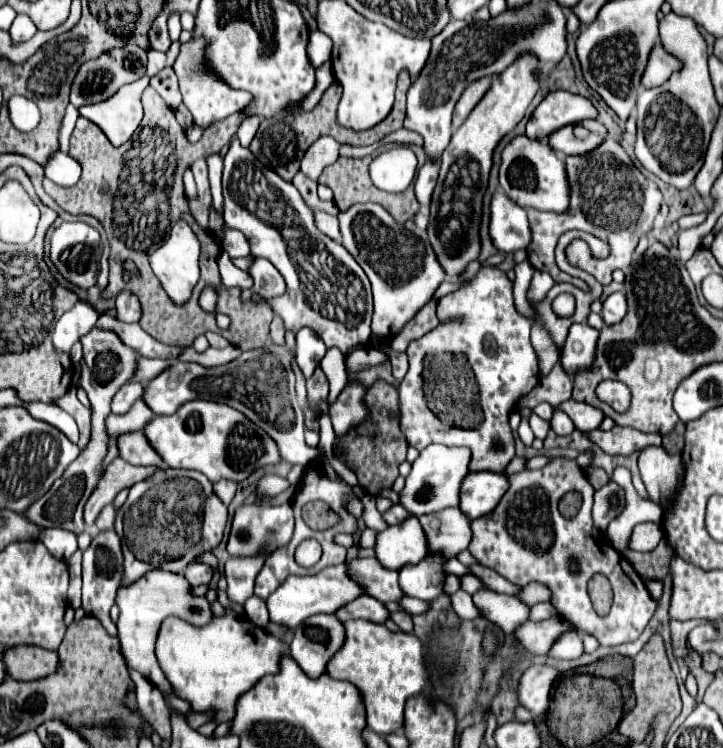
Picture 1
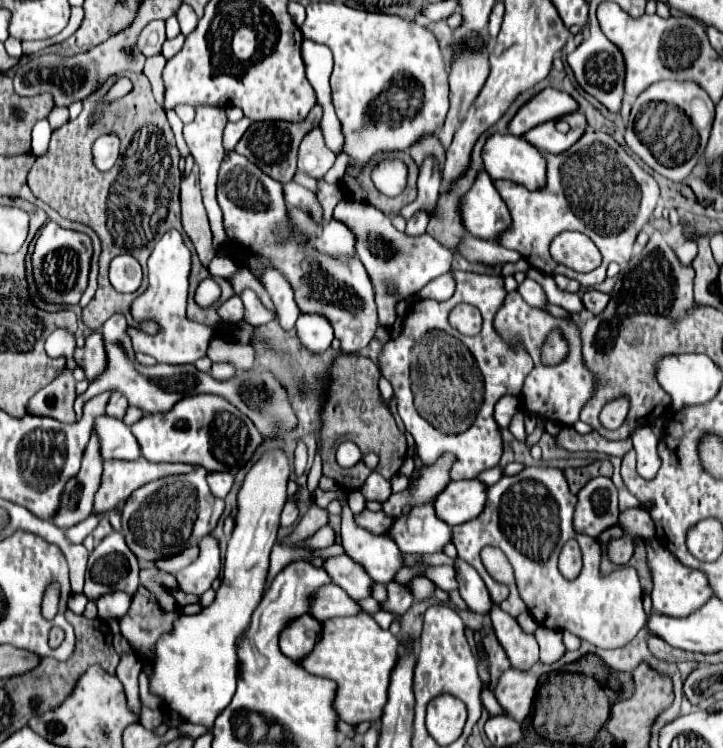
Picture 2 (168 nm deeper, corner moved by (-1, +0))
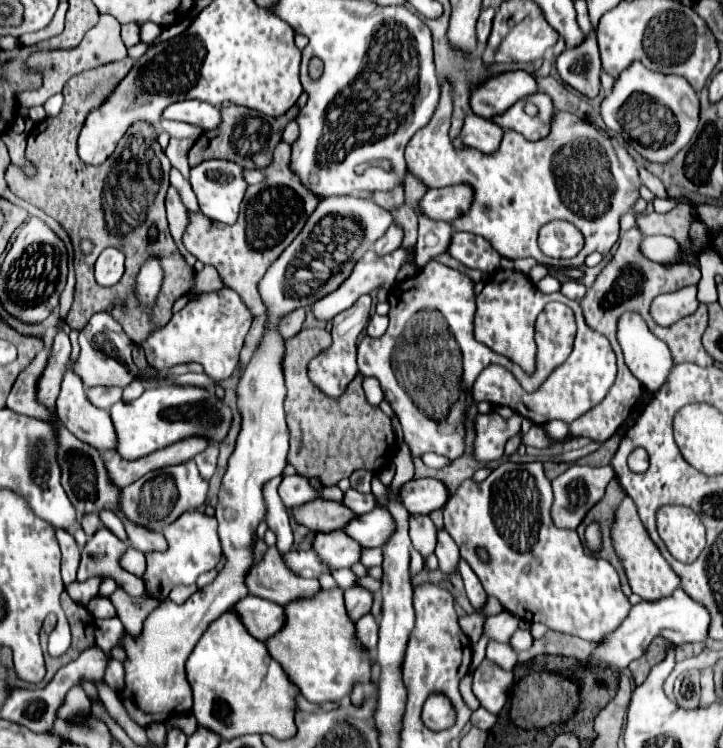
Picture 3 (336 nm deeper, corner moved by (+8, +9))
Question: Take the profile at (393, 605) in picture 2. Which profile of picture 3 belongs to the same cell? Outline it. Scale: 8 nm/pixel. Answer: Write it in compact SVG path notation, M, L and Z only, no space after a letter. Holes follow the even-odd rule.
M348 588L344 592L344 604L348 608L348 616L352 618L352 622L356 622L370 612L372 592L366 588Z

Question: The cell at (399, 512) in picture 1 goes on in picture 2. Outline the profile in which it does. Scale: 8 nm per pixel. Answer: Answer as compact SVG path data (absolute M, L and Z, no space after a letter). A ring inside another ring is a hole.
M363 511L361 515L355 515L355 521L361 527L379 535L379 533L385 533L385 531L391 529L391 525L395 523L395 517L387 515L385 511L377 511L377 513L375 511Z

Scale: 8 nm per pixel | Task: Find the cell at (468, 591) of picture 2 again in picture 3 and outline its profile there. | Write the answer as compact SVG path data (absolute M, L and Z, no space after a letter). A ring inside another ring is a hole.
M438 528L438 542L436 542L436 558L440 562L440 570L450 574L456 570L456 562L460 560L460 552L458 552L458 546L456 542L450 538L450 534L444 530L444 528Z

